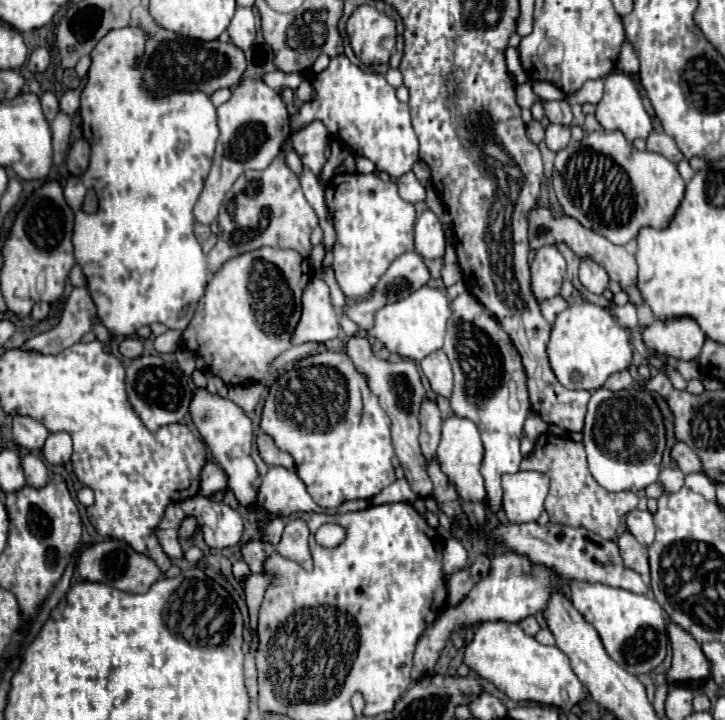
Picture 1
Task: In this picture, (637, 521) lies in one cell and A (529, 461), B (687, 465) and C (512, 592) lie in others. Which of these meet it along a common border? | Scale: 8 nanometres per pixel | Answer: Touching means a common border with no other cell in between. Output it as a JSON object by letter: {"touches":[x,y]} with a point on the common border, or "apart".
{"A":{"touches":[631,511]},"B":"apart","C":"apart"}

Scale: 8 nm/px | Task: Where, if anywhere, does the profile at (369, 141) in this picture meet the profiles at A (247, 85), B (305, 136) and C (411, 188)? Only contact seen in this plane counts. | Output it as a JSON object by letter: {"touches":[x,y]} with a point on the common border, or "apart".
{"A":{"touches":[290,124]},"B":{"touches":[312,121]},"C":{"touches":[404,174]}}

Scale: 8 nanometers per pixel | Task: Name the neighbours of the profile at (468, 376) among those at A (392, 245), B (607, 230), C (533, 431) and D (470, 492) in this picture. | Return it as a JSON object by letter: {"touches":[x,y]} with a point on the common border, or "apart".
{"A":"apart","B":"apart","C":{"touches":[524,422]},"D":{"touches":[483,449]}}

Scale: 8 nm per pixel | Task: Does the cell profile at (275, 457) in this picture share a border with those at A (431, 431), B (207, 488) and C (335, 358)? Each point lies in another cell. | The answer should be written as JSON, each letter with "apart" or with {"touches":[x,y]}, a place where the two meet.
{"A":"apart","B":"apart","C":{"touches":[280,448]}}

